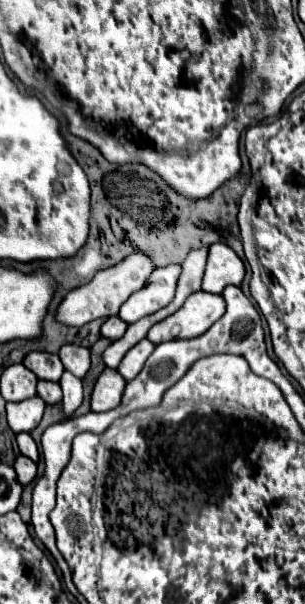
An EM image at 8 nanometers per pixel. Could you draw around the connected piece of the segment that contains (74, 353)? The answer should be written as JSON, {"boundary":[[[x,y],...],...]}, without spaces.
{"boundary":[[[63,345],[59,351],[59,357],[67,371],[71,371],[75,377],[83,379],[89,373],[91,367],[91,353],[87,347],[79,345]]]}

